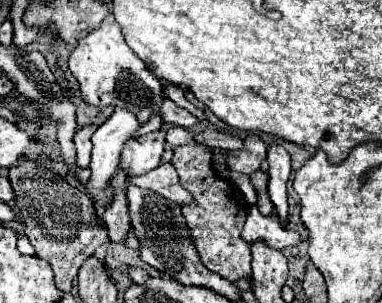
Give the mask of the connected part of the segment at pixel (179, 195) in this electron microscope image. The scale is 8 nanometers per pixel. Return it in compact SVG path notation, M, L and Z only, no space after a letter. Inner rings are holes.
M162 163L160 167L148 171L146 175L138 175L138 177L130 177L130 183L144 187L144 189L152 189L158 195L162 195L168 201L174 201L176 205L182 203L190 203L194 197L190 195L190 191L186 191L178 179L178 173L174 169L174 165Z

